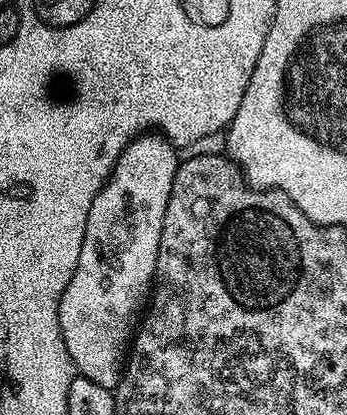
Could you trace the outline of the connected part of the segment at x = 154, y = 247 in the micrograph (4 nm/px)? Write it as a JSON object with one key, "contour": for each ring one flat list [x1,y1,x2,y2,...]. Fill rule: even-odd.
{"contour":[[159,131,140,133,124,147,111,178,103,184,97,199,93,199,93,207,89,207,81,259,77,259,77,271,73,271,73,279,69,279,69,287,65,287,59,300,61,335,75,364,76,374,93,379,93,383,101,383,101,387,112,391,123,378,133,334,153,292,161,223,165,219,169,191,173,191,173,179,181,160,180,154,175,153,178,153,176,146]]}

